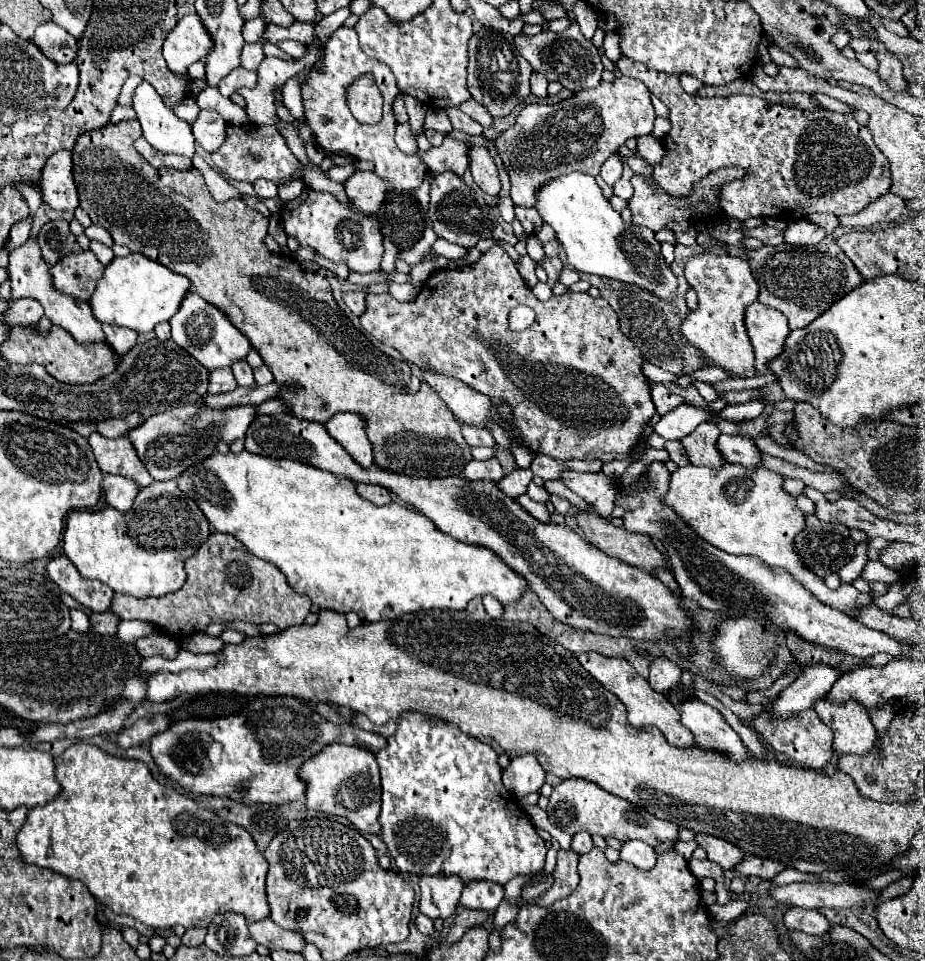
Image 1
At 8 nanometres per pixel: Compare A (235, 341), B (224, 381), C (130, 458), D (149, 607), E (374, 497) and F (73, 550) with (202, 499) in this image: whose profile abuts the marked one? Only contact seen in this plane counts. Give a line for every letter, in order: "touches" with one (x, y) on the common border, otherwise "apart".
A: apart
B: apart
C: apart
D: touches (268, 561)
E: touches (369, 500)
F: touches (195, 502)

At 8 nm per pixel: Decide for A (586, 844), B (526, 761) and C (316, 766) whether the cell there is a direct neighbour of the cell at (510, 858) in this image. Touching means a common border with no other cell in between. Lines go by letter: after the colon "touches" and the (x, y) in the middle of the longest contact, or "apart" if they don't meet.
A: apart
B: touches (505, 786)
C: touches (380, 793)

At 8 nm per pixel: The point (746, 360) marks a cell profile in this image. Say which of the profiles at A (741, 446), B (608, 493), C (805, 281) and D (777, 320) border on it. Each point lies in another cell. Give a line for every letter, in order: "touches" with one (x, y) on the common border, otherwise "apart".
A: apart
B: apart
C: touches (753, 278)
D: touches (749, 337)

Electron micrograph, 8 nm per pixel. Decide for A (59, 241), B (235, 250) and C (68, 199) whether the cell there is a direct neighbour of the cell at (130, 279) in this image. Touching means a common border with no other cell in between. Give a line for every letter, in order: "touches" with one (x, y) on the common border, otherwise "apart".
A: apart
B: touches (165, 266)
C: apart

